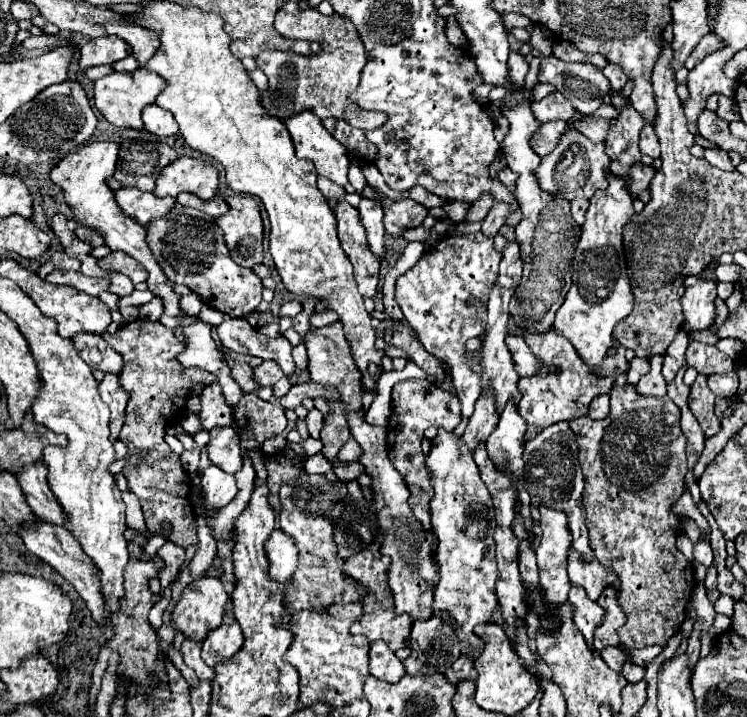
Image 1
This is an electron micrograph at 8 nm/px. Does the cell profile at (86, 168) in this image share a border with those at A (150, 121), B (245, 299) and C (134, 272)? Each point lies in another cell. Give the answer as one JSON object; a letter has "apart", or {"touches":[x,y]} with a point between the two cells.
{"A":"apart","B":{"touches":[155,259]},"C":{"touches":[135,260]}}

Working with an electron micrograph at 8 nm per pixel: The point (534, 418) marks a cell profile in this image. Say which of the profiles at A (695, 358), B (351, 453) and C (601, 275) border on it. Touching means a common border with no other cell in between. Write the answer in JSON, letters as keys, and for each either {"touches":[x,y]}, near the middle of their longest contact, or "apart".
{"A":"apart","B":"apart","C":{"touches":[579,354]}}

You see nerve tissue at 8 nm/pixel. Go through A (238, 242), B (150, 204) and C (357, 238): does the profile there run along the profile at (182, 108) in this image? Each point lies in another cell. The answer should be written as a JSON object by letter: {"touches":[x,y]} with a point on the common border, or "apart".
{"A":{"touches":[247,194]},"B":"apart","C":{"touches":[346,255]}}

